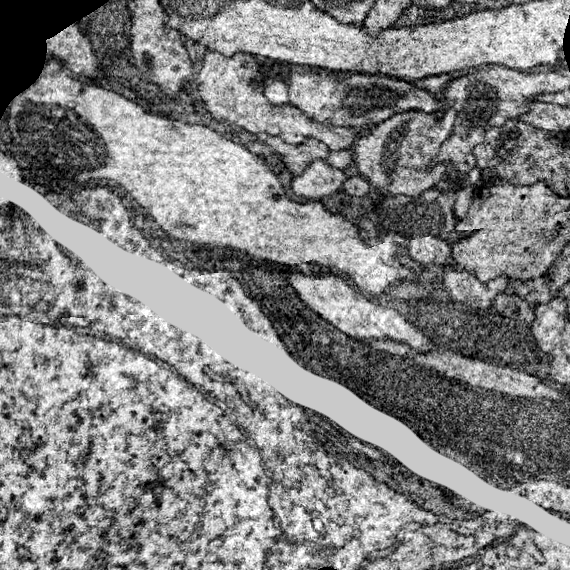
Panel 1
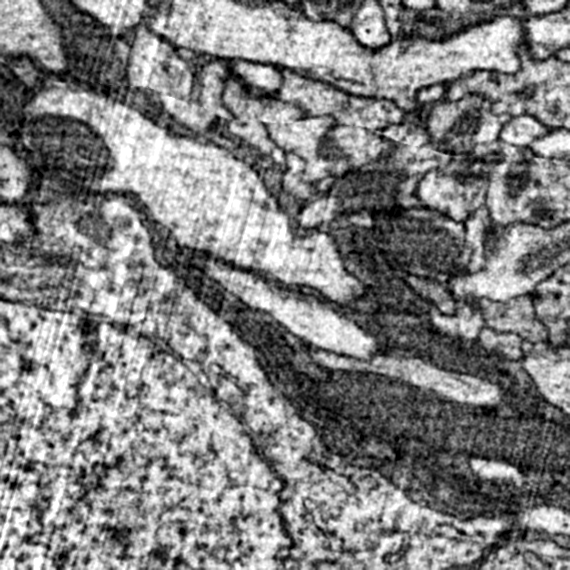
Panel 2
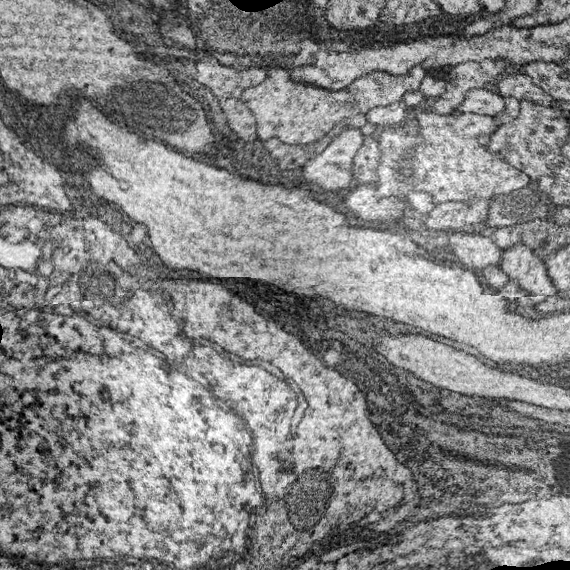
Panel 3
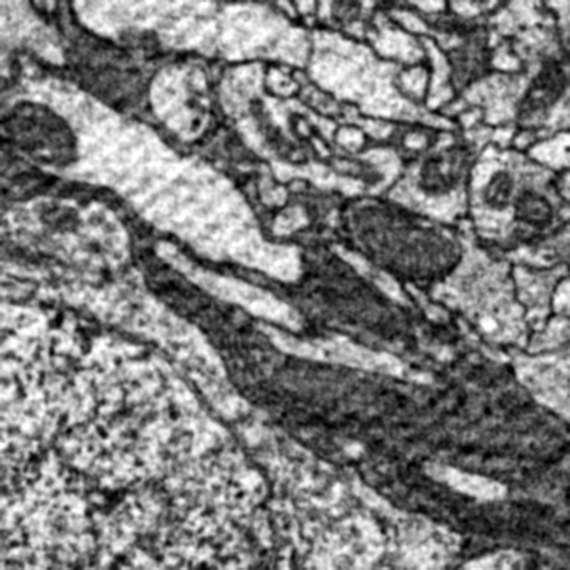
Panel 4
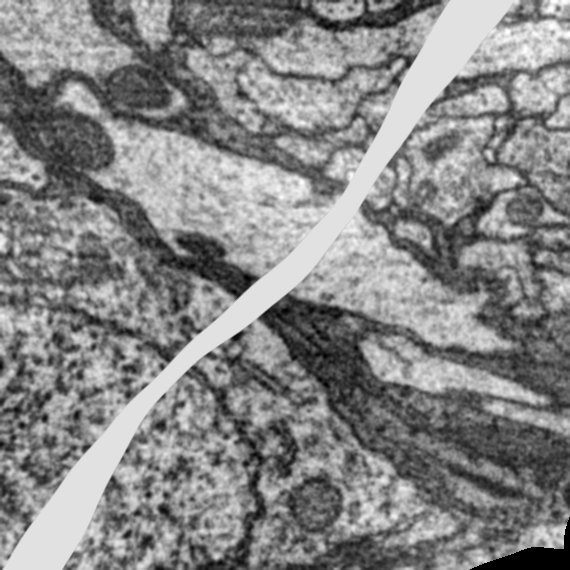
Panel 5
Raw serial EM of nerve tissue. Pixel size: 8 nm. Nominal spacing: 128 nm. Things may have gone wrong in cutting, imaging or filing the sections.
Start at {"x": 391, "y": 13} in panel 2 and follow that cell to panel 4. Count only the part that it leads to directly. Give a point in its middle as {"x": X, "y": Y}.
{"x": 440, "y": 90}

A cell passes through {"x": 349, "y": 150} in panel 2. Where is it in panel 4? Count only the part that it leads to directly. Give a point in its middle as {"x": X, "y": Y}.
{"x": 351, "y": 138}

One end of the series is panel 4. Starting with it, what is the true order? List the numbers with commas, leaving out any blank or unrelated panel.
4, 2, 1, 5, 3

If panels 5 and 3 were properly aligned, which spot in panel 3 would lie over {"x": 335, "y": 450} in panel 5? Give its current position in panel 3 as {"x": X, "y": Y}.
{"x": 331, "y": 443}

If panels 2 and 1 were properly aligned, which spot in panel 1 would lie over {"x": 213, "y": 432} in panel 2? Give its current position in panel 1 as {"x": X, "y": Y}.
{"x": 206, "y": 436}

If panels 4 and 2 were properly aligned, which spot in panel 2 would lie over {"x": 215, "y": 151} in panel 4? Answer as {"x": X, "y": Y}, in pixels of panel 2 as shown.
{"x": 230, "y": 155}

